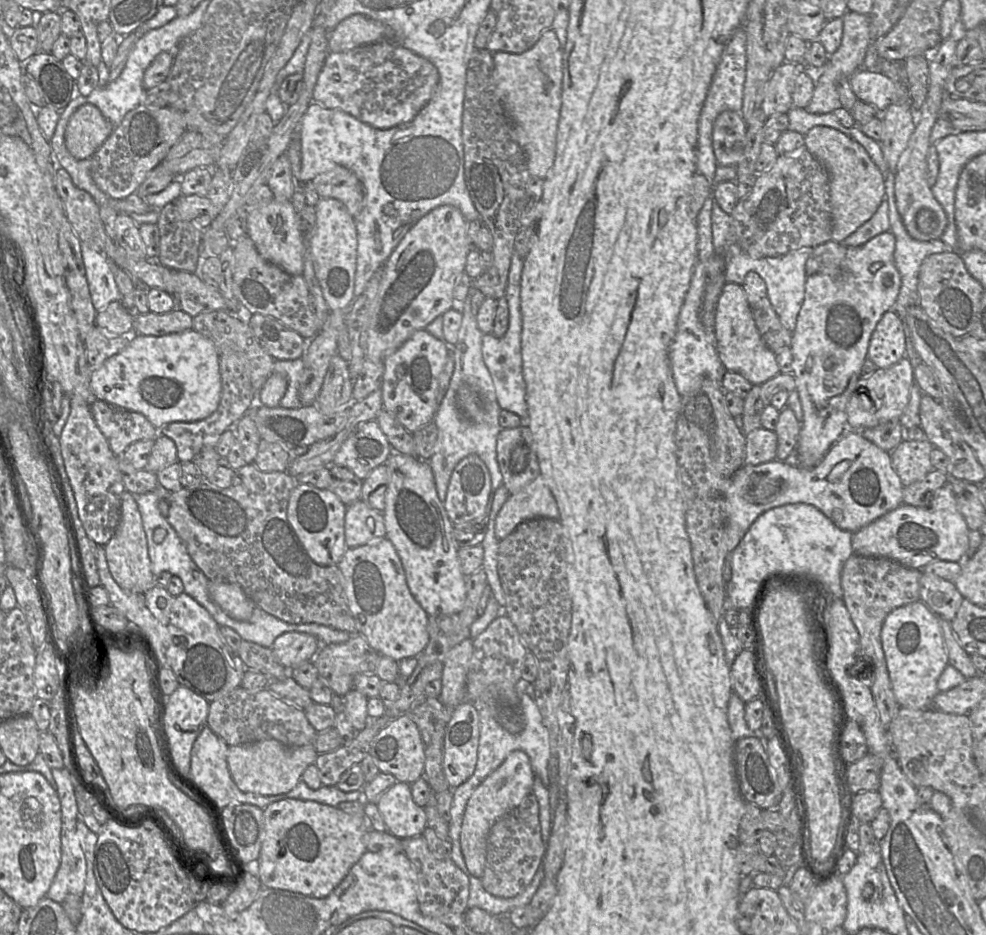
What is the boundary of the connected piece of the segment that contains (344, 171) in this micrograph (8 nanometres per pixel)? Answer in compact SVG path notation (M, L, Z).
M345 167L317 175L312 181L320 198L334 198L342 202L356 217L363 207L364 188L357 176Z

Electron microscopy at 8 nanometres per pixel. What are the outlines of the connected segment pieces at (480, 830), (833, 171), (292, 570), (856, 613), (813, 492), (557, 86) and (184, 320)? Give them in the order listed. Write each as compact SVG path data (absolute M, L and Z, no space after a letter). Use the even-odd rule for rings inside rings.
M524 751L511 752L504 762L475 789L469 798L460 832L463 858L472 875L481 878L486 865L487 840L494 822L515 809L523 799L532 794L535 774Z
M813 127L804 135L804 145L830 175L831 241L840 243L876 212L885 196L884 175L859 143L831 127Z
M246 464L235 470L233 483L228 488L220 488L204 480L196 487L170 491L158 507L184 541L192 560L211 582L239 584L257 607L281 621L290 624L316 623L359 634L346 601L339 567L316 564L287 520L290 493L296 485L295 479L287 472L263 472L254 464Z
M853 554L845 562L841 573L843 601L859 633L861 658L868 661L872 667L871 690L881 723L887 730L901 707L892 690L881 640L882 627L886 617L893 610L921 600L921 572L921 569L908 568L887 558Z
M848 429L813 467L804 468L777 459L758 465L744 464L740 467L734 473L724 495L726 516L724 544L727 551L731 553L759 515L771 508L790 503L810 504L819 509L840 529L856 532L904 504L903 488L904 486L893 468L890 452L865 439L860 430Z
M553 29L545 30L537 42L523 53L495 52L494 80L498 98L512 122L518 144L526 157L531 176L545 179L557 149L561 110L563 50Z
M180 308L162 314L147 312L137 314L133 319L133 333L161 336L192 329L193 317Z

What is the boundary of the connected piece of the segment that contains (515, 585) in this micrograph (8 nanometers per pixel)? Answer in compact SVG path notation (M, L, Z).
M535 518L519 524L499 541L497 568L505 595L506 606L503 612L515 625L528 652L532 652L537 659L538 675L533 682L534 701L539 708L542 723L550 736L559 736L559 707L568 681L568 636L572 613L566 580L566 534L561 524L557 520L546 518Z

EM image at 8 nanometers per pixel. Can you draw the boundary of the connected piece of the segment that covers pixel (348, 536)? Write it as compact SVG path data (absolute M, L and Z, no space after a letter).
M361 499L347 506L345 544L354 548L386 536L383 513L370 508Z

